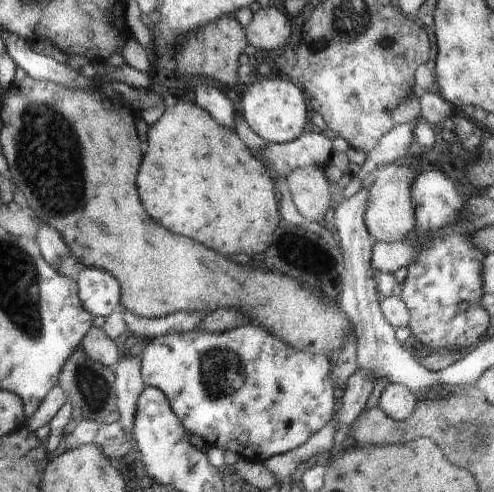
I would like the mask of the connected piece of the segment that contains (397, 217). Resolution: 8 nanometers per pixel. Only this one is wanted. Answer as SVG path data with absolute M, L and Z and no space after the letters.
M404 161L378 168L373 184L369 186L364 220L366 228L374 241L393 243L403 241L415 232L415 212L410 196L410 187L418 171L410 168Z

